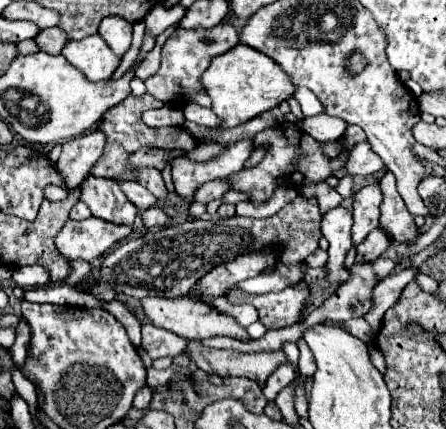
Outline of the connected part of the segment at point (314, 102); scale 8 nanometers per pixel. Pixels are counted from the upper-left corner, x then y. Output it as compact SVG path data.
M297 86L295 88L295 94L293 94L301 106L301 112L305 116L315 116L315 114L321 114L323 112L323 106L319 102L319 98L309 90L309 88L303 88L303 86Z

